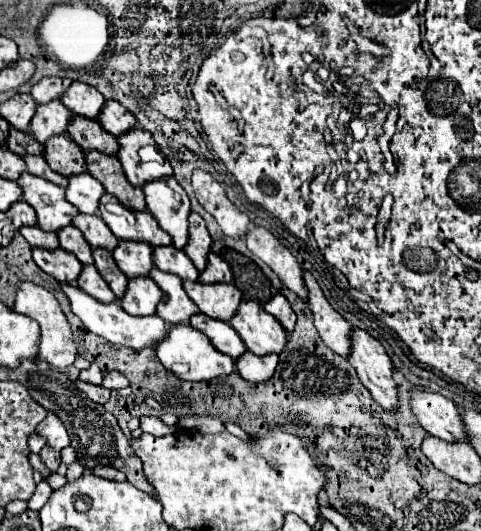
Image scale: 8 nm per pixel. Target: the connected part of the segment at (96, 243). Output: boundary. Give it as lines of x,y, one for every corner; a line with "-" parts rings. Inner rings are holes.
78,213
74,217
72,225
78,227
84,233
86,241
92,247
104,247
104,249
112,251
118,245
118,239
114,237
114,233
104,225
104,221
98,215
82,215
82,213

